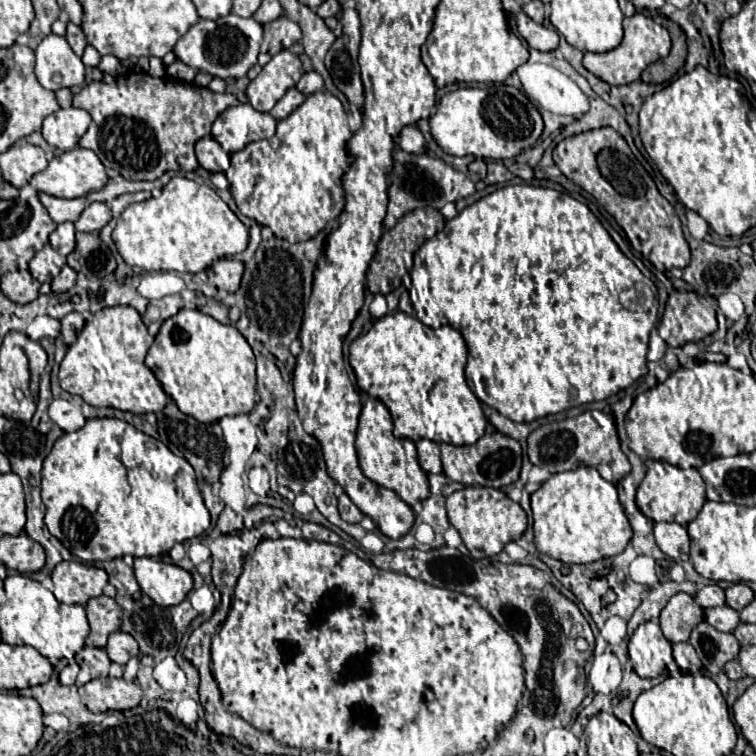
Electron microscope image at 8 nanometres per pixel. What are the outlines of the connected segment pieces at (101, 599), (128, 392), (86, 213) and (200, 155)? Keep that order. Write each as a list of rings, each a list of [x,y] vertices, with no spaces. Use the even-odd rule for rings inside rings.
[[[97,596],[87,602],[87,618],[91,624],[89,644],[103,648],[109,634],[121,628],[121,606],[109,596]]]
[[[103,308],[93,316],[93,320],[85,324],[75,344],[69,346],[59,366],[61,388],[69,394],[81,396],[93,406],[111,406],[133,414],[159,412],[167,406],[169,396],[151,368],[147,368],[143,362],[151,344],[153,338],[149,336],[147,326],[135,308]]]
[[[103,202],[89,204],[75,222],[77,232],[97,232],[111,220],[111,208]]]
[[[199,138],[195,142],[195,154],[207,172],[225,172],[230,167],[229,154],[213,138]]]

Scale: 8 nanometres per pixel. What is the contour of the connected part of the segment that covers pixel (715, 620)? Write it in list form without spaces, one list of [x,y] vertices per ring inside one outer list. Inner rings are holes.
[[[727,604],[725,606],[717,606],[717,608],[707,608],[705,610],[705,620],[713,628],[717,628],[721,632],[733,632],[737,628],[737,624],[741,622],[739,620],[739,612],[729,608]]]

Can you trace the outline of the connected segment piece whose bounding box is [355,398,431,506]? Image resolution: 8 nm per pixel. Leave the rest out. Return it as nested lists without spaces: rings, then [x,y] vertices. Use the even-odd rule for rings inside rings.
[[[369,398],[363,406],[363,412],[359,416],[359,430],[357,430],[355,446],[357,446],[361,470],[369,480],[373,480],[375,484],[383,488],[393,490],[409,506],[429,498],[431,492],[429,492],[427,474],[421,470],[417,458],[409,460],[413,458],[413,454],[405,452],[405,440],[399,440],[393,436],[393,422],[391,422],[389,410],[385,408],[385,404],[381,404],[375,398]]]

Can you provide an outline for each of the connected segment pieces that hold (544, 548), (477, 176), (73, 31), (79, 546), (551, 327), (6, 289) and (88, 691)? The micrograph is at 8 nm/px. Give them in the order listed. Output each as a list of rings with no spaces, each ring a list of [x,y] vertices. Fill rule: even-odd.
[[[591,466],[553,474],[537,492],[531,494],[535,546],[541,554],[547,554],[565,564],[589,564],[601,558],[617,556],[629,544],[633,530],[619,504],[615,484],[601,478]],[[573,534],[599,534],[601,536],[569,536]]]
[[[476,158],[468,167],[470,178],[476,183],[484,180],[487,175],[487,164],[483,159]]]
[[[69,22],[69,24],[67,24],[67,34],[65,34],[65,38],[67,38],[69,46],[73,48],[73,52],[75,52],[77,56],[81,56],[83,50],[85,50],[85,46],[87,46],[87,40],[85,40],[83,30],[81,30],[77,24]]]
[[[91,418],[87,420],[87,424],[77,430],[77,432],[71,432],[71,434],[63,434],[51,448],[49,456],[43,460],[43,470],[41,470],[41,476],[43,476],[43,488],[41,488],[41,498],[43,498],[43,504],[45,504],[45,524],[49,528],[49,532],[77,558],[85,560],[85,562],[91,562],[91,560],[113,560],[113,558],[119,558],[119,556],[161,556],[161,554],[167,554],[173,544],[177,542],[183,542],[183,540],[189,540],[189,538],[195,538],[199,536],[201,532],[205,532],[209,528],[209,512],[203,504],[203,496],[197,488],[197,480],[195,480],[195,472],[191,468],[191,464],[185,460],[185,458],[179,458],[175,456],[163,442],[143,434],[141,430],[137,430],[135,426],[123,422],[123,420],[117,420],[117,418]]]
[[[517,184],[517,186],[503,186],[489,196],[477,200],[475,204],[467,206],[463,212],[459,212],[453,220],[445,224],[441,232],[437,232],[433,238],[429,238],[417,252],[415,252],[415,266],[410,270],[412,286],[409,289],[410,300],[416,312],[416,317],[427,326],[451,326],[459,330],[467,342],[469,348],[469,360],[465,368],[465,376],[473,388],[473,394],[485,402],[487,406],[495,408],[499,414],[507,416],[513,422],[533,422],[537,418],[563,412],[577,404],[589,404],[595,400],[605,400],[611,394],[617,394],[623,388],[629,388],[637,378],[647,374],[647,344],[649,334],[655,328],[659,316],[657,316],[657,304],[651,306],[649,312],[631,312],[621,306],[619,294],[627,288],[631,288],[637,280],[643,280],[647,286],[653,288],[653,282],[647,280],[639,268],[619,250],[619,246],[613,242],[613,238],[607,234],[607,230],[601,226],[601,222],[595,218],[595,214],[569,194],[551,190],[551,188],[539,188],[529,184]]]
[[[17,270],[17,272],[7,272],[1,276],[1,292],[17,302],[17,304],[29,304],[39,296],[39,282],[31,278],[27,270]]]
[[[97,678],[81,688],[81,698],[91,712],[129,710],[141,702],[141,688],[123,678]]]

